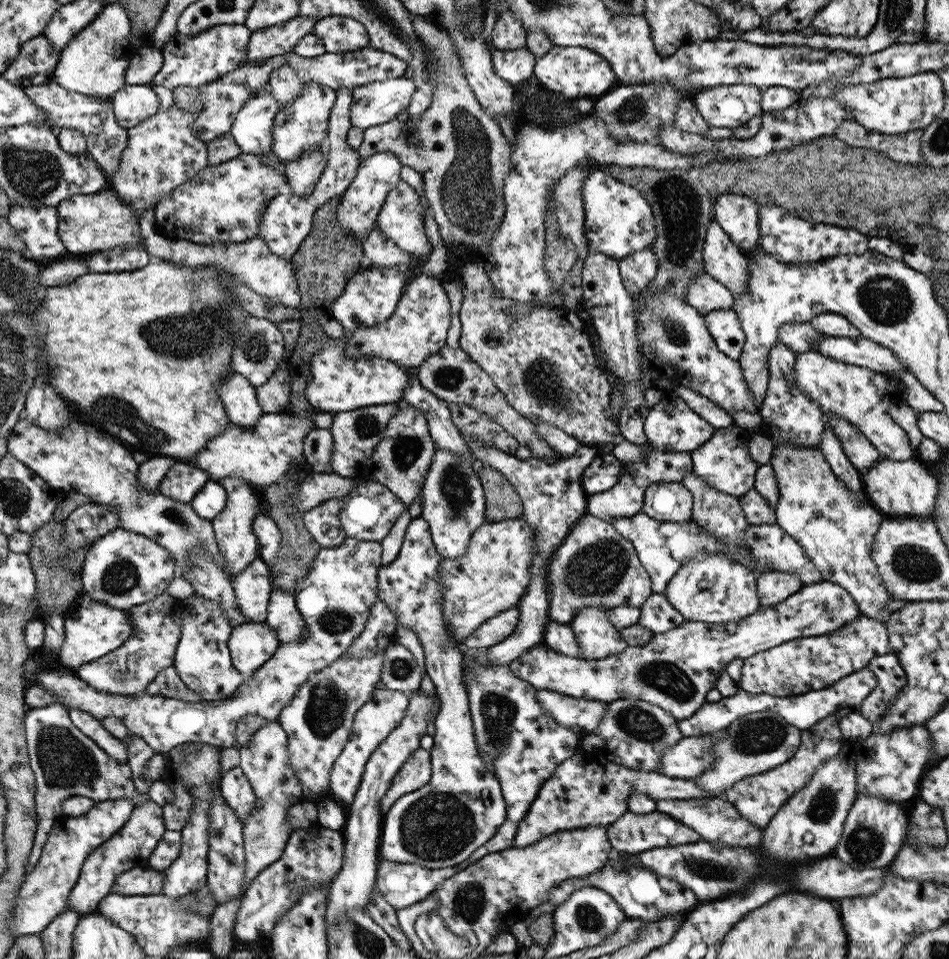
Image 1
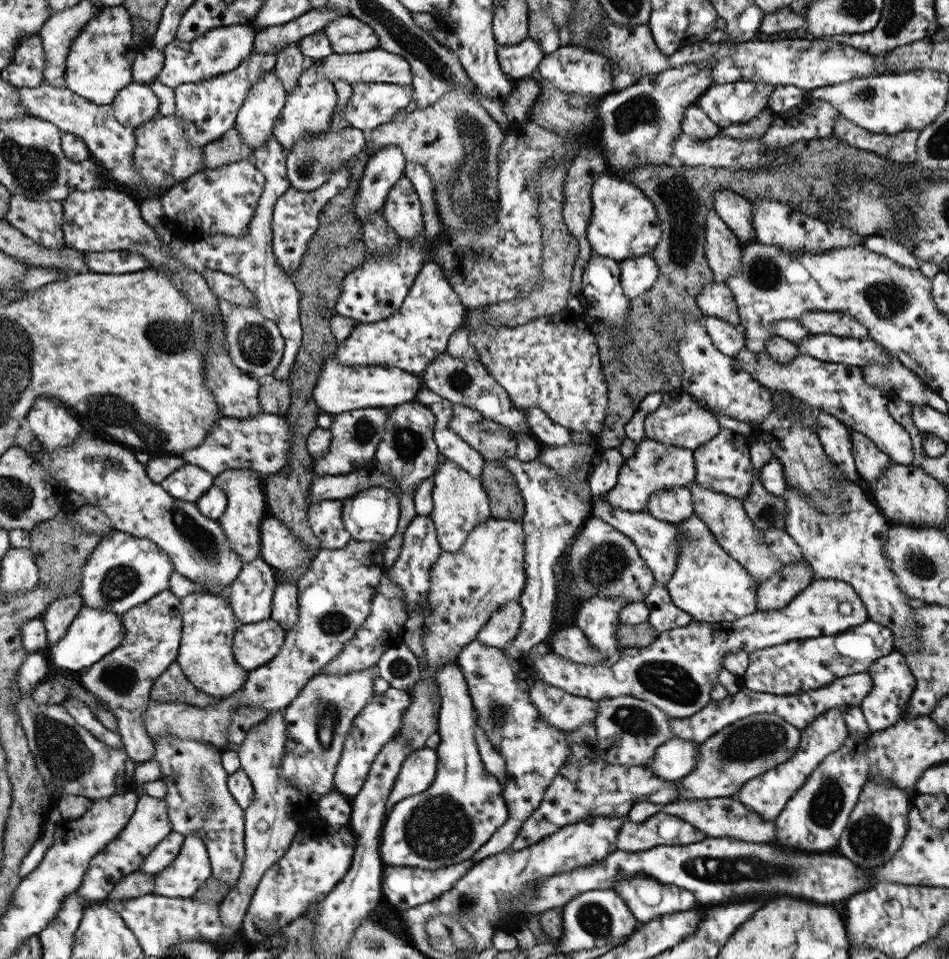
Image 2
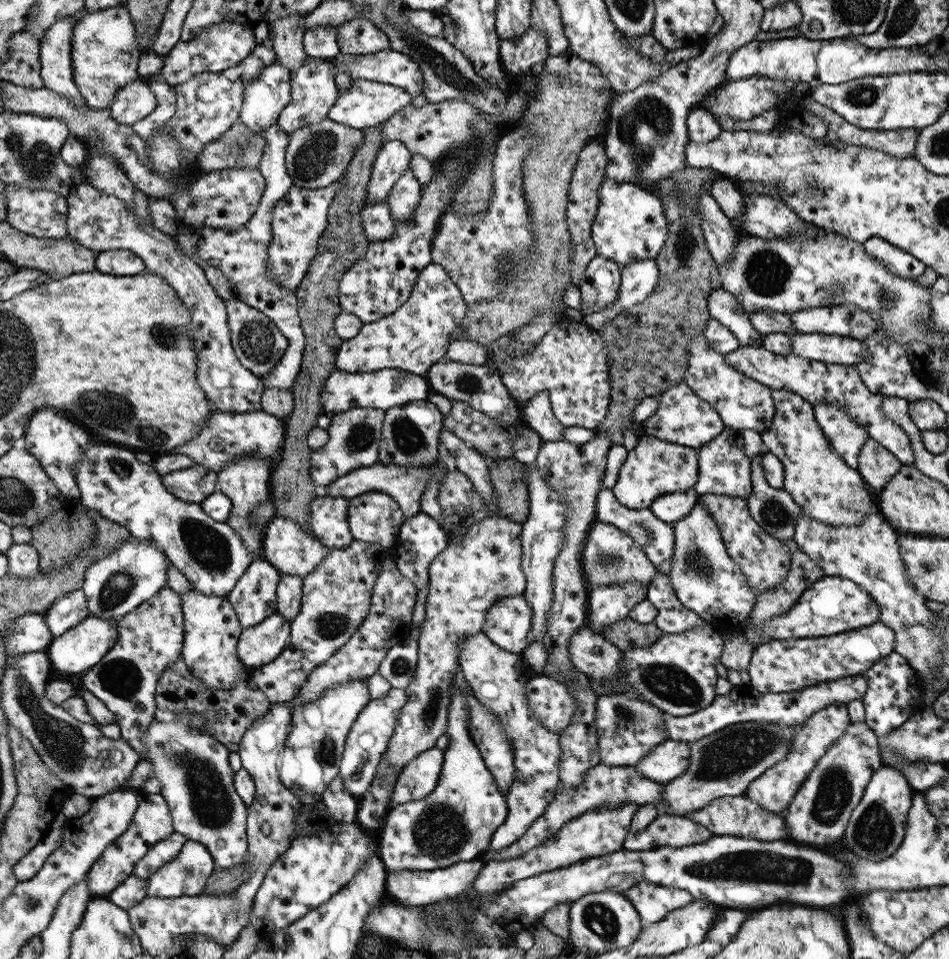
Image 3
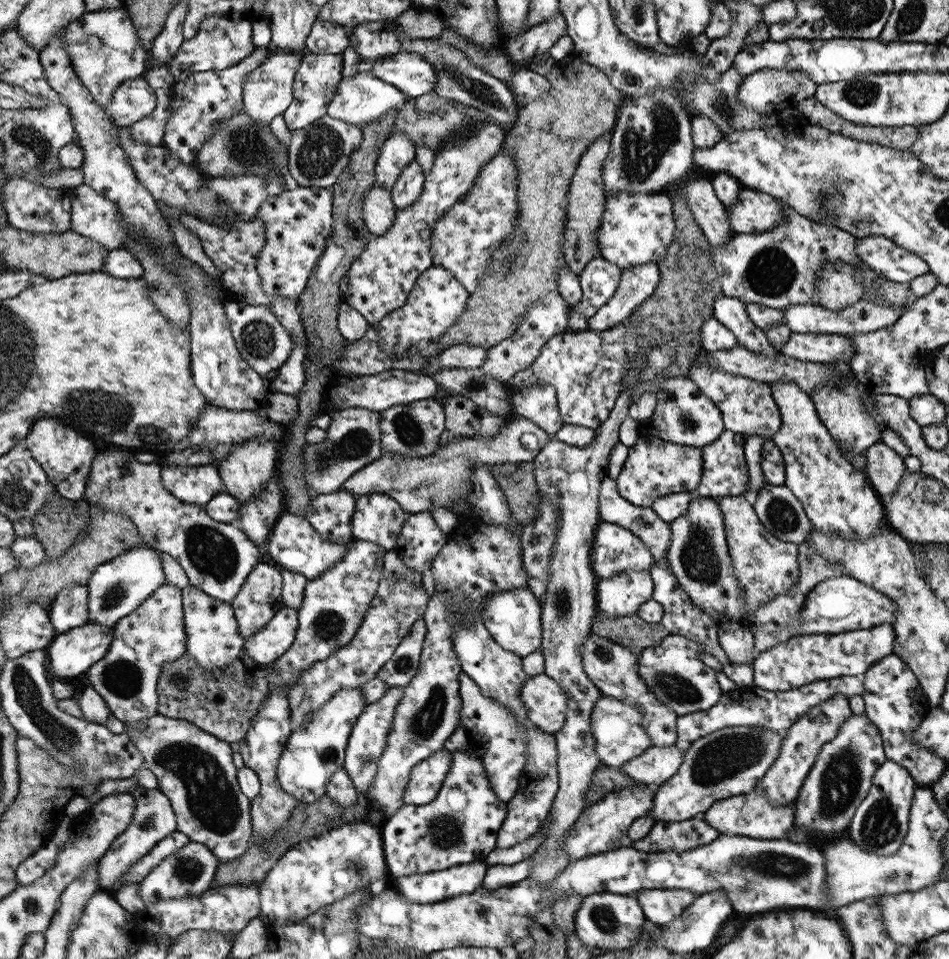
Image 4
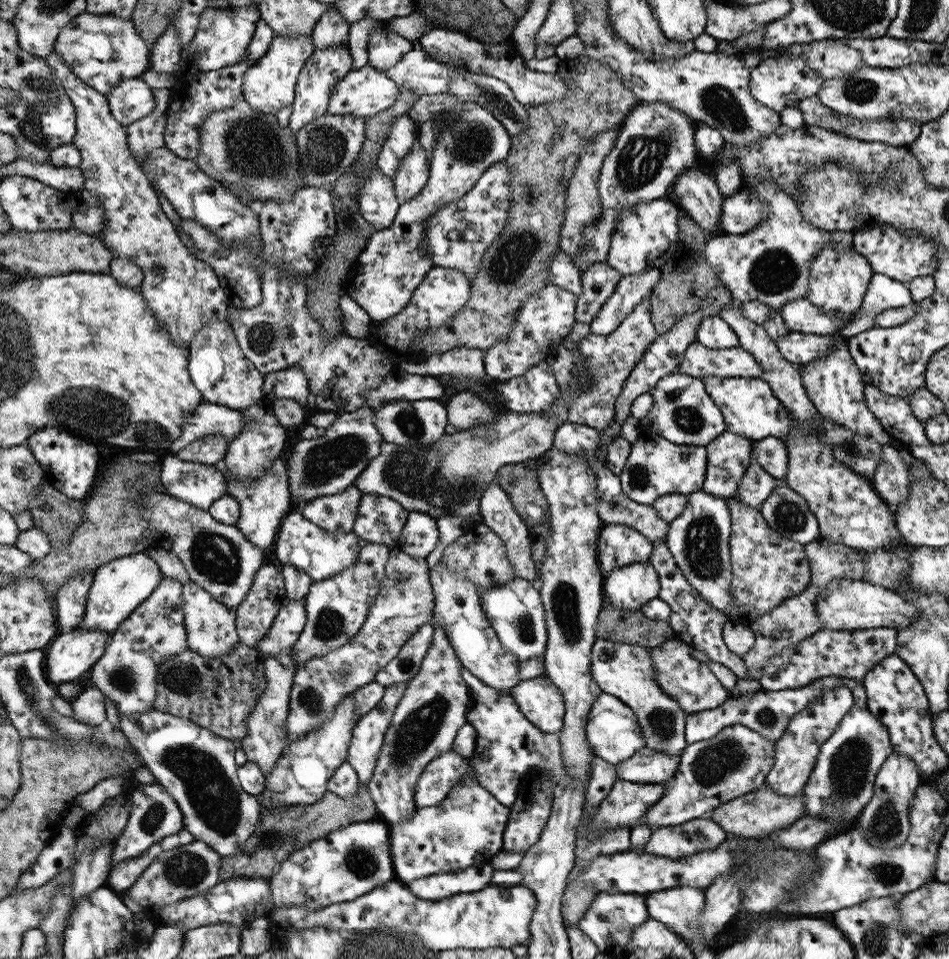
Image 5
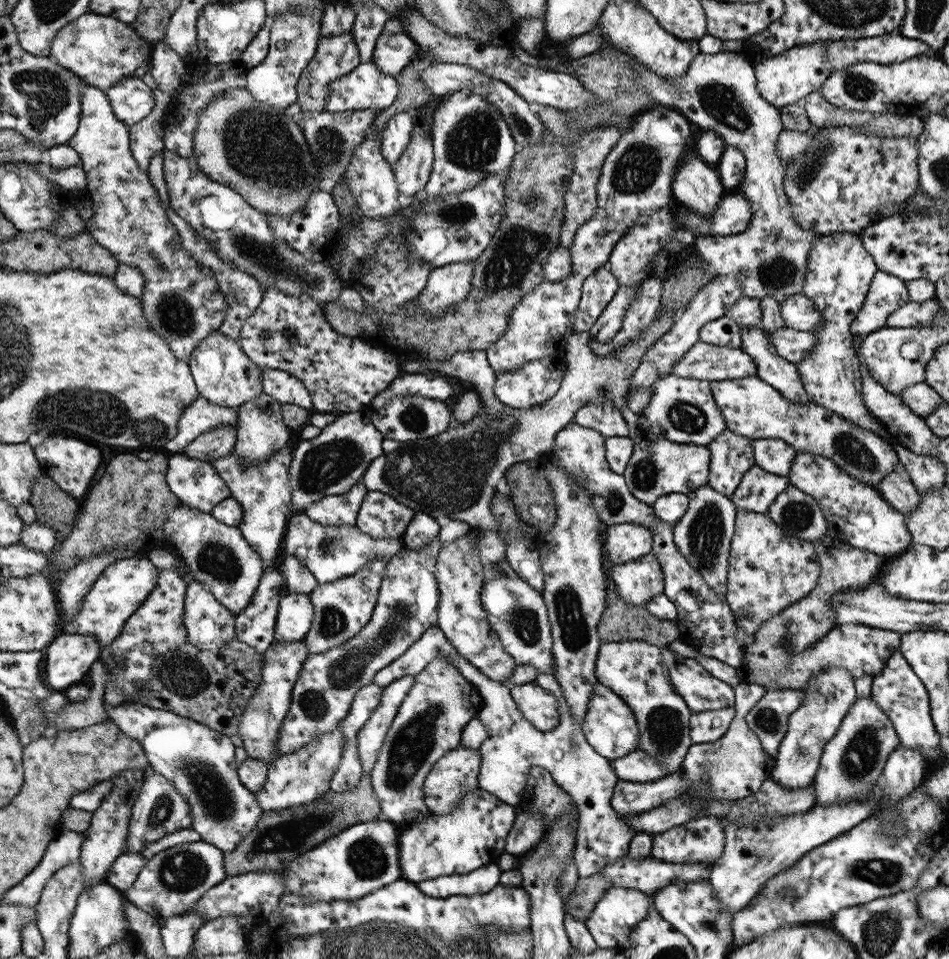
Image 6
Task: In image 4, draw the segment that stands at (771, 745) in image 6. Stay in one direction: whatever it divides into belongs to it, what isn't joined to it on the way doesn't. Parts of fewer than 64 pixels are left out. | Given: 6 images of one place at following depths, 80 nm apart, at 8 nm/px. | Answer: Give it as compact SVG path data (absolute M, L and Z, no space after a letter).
M862 676L820 680L784 692L767 691L754 684L744 687L738 686L734 690L724 693L720 700L708 710L677 716L677 740L688 740L693 743L703 736L716 732L716 730L731 726L766 727L776 732L786 731L800 715L806 714L811 708L824 703L826 699L834 697L835 694L843 694L849 699L857 694L863 694L864 691Z

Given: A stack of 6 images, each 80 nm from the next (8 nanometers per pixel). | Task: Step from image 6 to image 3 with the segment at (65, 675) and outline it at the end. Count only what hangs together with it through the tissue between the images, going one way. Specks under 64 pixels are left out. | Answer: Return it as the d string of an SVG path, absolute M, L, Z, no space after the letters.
M88 615L80 624L73 626L58 638L53 638L46 652L53 670L66 674L78 674L83 670L92 669L102 661L105 654L117 644L118 638L117 621Z

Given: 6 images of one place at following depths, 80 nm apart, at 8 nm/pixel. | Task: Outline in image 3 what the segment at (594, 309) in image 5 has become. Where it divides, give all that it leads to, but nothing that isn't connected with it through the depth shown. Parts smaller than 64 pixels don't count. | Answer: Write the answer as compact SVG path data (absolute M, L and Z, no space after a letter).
M596 255L586 267L584 278L577 286L581 292L581 312L589 315L617 302L622 267Z

